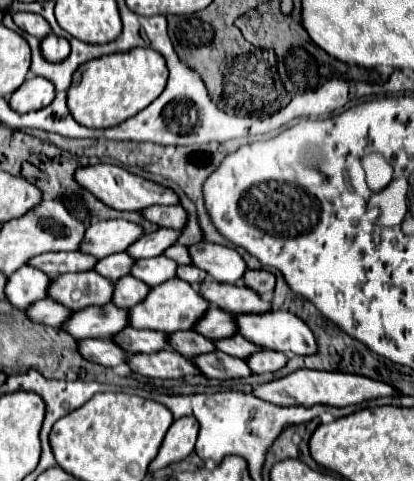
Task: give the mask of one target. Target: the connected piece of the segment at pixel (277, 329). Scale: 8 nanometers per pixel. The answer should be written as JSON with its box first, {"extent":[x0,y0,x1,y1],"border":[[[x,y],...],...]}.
{"extent":[236,310,318,356],"border":[[[272,310],[264,314],[242,314],[236,316],[236,324],[238,334],[268,350],[300,356],[318,352],[316,336],[310,332],[310,326],[290,312]]]}

